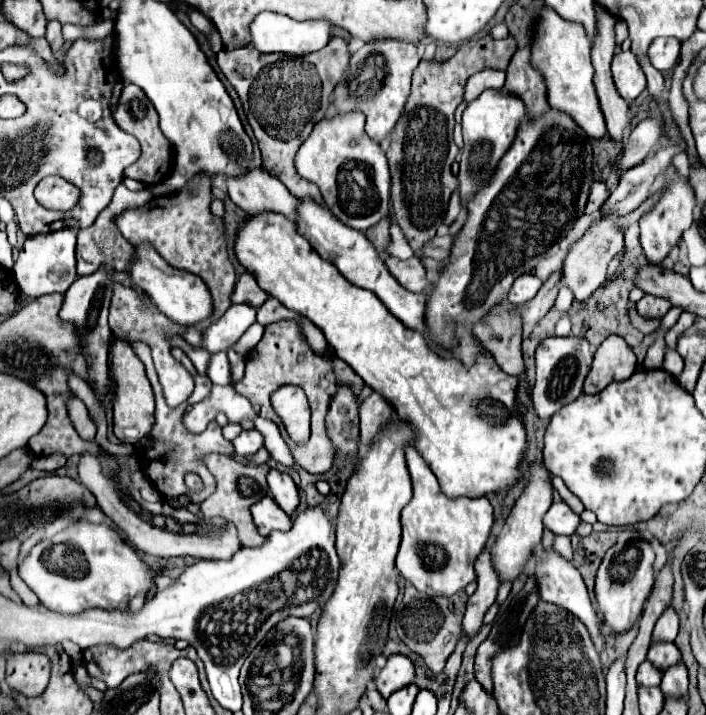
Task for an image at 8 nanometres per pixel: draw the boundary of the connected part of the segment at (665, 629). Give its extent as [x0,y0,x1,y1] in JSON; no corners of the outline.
[653,606,679,642]

